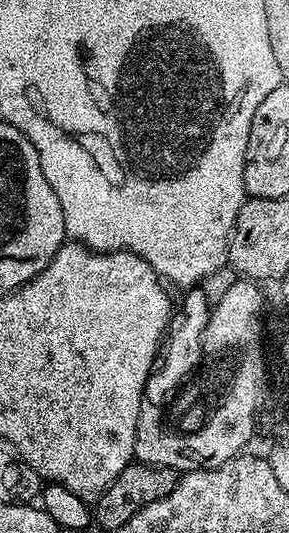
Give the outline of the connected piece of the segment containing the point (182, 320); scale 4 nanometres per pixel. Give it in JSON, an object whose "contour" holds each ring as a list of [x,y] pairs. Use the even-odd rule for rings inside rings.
{"contour":[[[193,286],[183,293],[183,300],[173,311],[168,323],[168,331],[162,350],[160,367],[148,376],[144,387],[145,401],[160,407],[169,401],[170,392],[177,391],[180,385],[195,371],[203,359],[203,343],[206,326],[209,324],[211,305],[206,301],[203,287]]]}

